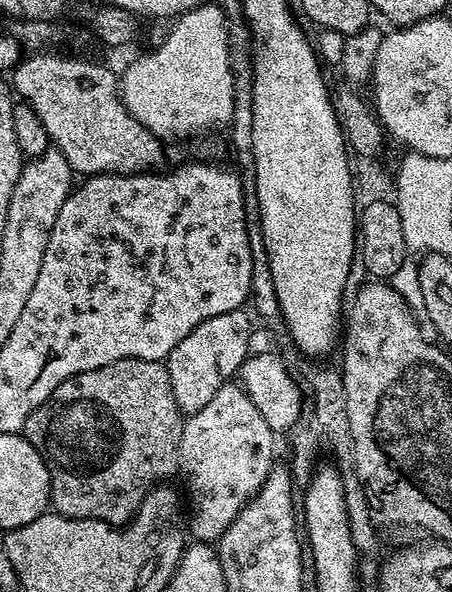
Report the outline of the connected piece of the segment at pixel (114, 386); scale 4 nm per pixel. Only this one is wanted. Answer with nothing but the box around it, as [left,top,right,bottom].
[23,359,183,525]

